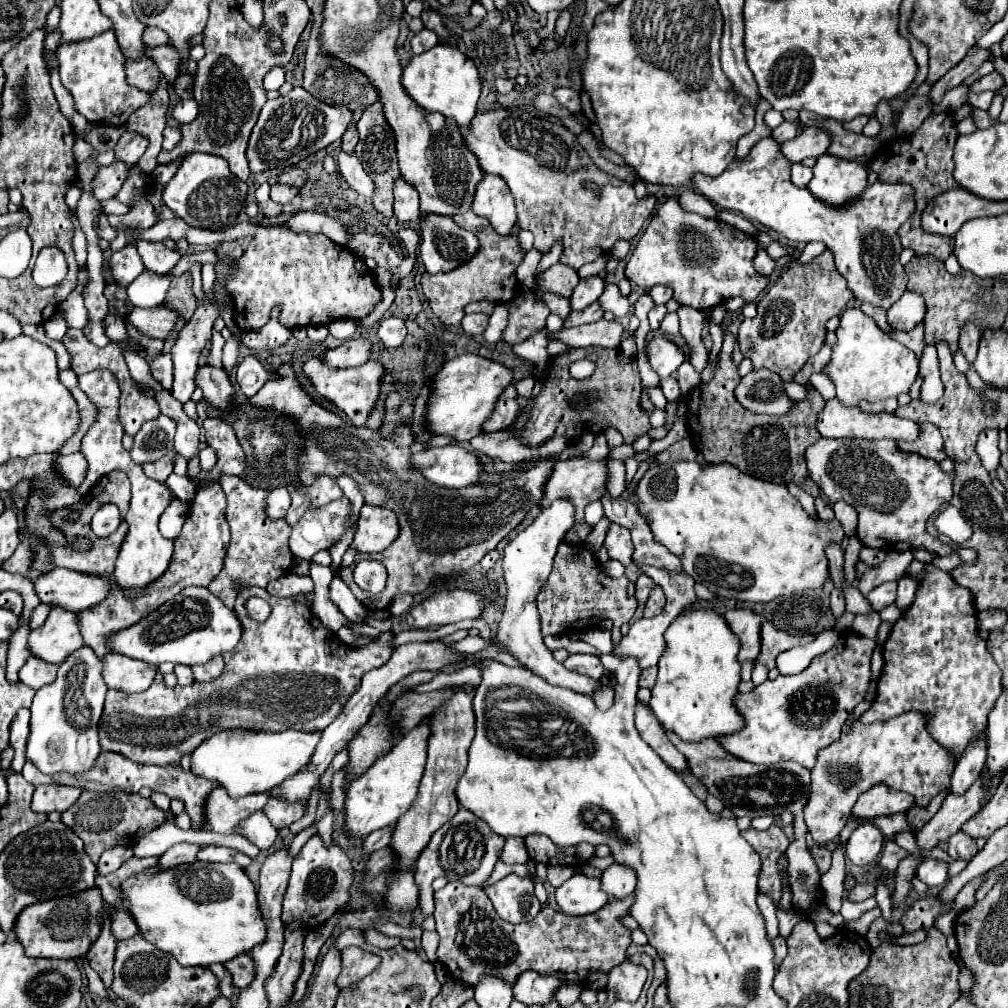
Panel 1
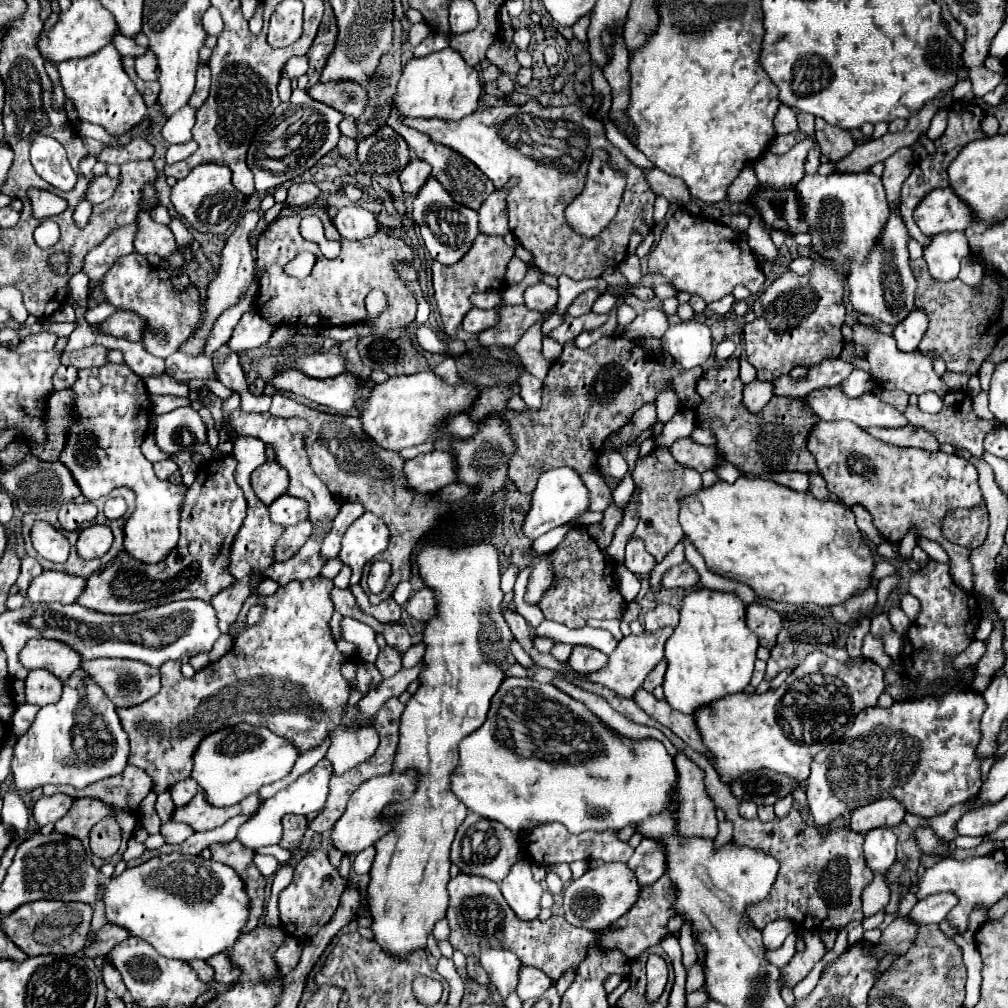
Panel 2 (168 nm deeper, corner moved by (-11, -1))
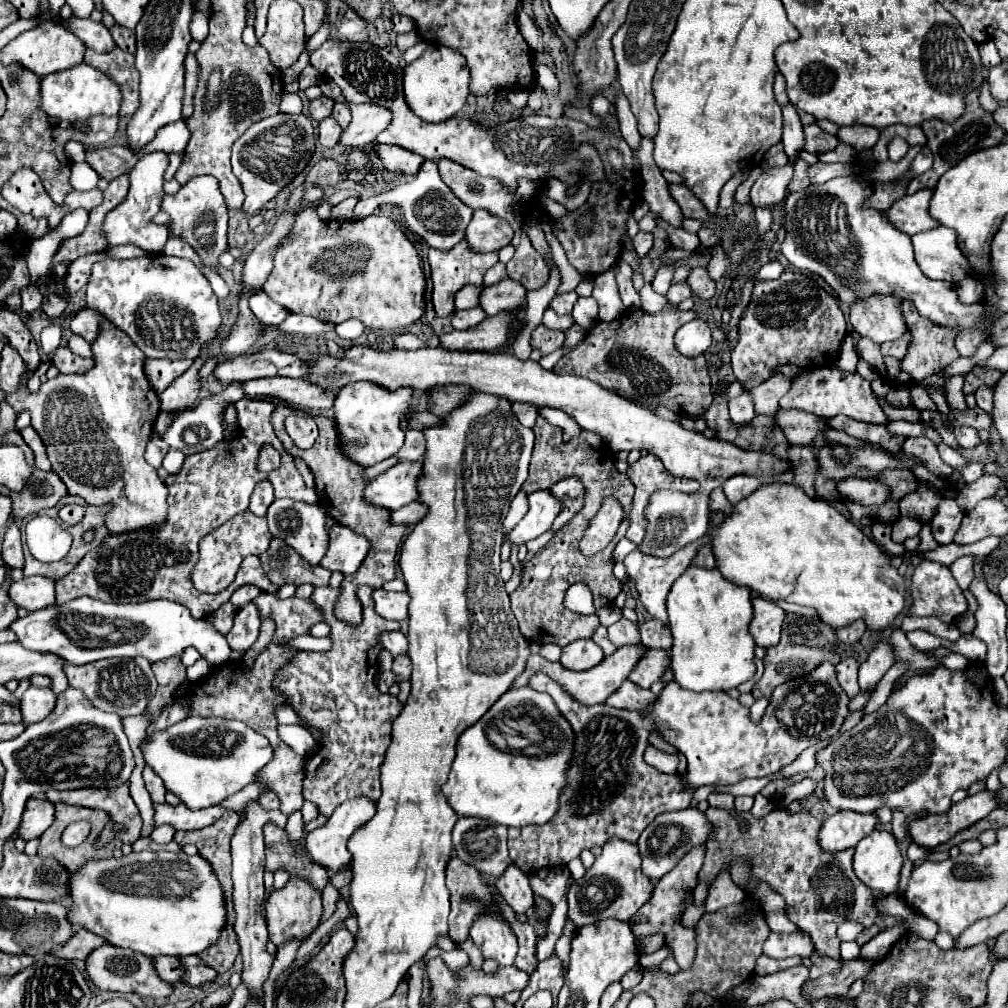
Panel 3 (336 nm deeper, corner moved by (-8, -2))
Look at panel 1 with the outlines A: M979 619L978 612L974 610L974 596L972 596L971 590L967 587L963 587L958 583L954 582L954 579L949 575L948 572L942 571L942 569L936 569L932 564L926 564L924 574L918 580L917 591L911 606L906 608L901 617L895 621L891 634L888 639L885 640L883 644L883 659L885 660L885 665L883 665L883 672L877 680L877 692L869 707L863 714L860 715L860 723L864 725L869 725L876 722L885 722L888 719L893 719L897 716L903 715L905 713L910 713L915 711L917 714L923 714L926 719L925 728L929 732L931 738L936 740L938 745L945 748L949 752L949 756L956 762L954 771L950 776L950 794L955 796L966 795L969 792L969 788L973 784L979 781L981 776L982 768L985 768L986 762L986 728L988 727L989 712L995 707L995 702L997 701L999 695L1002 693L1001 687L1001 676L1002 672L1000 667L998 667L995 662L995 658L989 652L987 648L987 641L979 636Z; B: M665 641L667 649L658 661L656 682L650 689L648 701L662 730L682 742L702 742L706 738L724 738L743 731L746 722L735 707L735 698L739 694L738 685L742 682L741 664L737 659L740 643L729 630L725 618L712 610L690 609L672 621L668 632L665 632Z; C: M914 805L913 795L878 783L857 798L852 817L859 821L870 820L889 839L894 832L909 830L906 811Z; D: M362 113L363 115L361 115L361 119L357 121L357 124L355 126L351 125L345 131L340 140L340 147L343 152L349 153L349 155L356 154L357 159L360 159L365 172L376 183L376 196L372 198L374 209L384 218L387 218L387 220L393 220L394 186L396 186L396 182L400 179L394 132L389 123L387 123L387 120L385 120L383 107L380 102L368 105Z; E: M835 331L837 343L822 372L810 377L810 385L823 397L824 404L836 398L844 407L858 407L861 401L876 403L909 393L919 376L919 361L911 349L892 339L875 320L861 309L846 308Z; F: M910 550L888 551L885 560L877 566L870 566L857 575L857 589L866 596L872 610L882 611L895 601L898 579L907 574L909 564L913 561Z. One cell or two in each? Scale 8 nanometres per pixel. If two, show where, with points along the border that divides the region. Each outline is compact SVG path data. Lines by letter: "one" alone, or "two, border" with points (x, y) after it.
A: two, border (984, 735), (978, 737), (962, 753), (957, 762)
B: one
C: two, border (905, 812), (875, 815), (869, 819)
D: two, border (355, 125), (358, 135), (354, 149), (355, 153)
E: two, border (821, 373), (832, 383), (836, 397)
F: two, border (897, 580), (881, 582), (866, 596)

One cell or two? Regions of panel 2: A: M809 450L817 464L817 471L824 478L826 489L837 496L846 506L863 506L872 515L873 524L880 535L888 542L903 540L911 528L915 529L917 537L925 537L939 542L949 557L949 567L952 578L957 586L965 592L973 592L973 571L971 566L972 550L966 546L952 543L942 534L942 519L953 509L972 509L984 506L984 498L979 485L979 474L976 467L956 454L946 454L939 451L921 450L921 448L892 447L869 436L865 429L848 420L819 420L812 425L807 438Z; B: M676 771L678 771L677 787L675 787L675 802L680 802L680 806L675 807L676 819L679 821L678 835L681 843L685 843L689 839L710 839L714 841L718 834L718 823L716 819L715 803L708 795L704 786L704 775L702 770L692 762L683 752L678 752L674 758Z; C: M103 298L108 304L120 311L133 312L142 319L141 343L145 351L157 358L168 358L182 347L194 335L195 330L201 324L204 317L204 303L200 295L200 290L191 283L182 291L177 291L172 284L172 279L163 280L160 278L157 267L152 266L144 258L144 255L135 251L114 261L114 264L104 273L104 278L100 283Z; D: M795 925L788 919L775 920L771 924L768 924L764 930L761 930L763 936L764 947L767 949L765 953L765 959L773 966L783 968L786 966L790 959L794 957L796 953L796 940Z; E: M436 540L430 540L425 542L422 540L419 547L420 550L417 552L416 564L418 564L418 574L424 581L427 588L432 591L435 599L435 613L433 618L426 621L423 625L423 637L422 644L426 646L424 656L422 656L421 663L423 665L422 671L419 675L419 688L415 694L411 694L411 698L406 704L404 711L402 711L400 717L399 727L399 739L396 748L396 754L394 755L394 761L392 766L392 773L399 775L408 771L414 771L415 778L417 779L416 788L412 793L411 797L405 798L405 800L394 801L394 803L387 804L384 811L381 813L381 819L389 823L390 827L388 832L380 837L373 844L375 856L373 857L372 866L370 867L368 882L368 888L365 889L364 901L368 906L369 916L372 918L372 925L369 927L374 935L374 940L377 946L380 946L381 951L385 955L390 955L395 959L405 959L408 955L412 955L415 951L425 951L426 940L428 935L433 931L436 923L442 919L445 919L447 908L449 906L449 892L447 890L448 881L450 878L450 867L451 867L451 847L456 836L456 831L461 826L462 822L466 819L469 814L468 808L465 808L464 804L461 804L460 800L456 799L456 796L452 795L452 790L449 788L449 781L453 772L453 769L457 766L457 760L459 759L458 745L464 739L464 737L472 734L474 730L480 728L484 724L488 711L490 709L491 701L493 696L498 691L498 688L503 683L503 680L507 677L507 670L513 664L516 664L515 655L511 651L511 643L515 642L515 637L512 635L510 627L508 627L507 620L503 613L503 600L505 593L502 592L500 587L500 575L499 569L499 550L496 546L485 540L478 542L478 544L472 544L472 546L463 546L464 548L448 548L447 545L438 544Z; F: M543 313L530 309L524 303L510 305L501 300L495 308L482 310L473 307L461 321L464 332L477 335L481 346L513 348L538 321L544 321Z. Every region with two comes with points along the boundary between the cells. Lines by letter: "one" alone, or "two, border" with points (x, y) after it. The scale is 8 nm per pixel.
A: one
B: one
C: one
D: two, border (794, 933), (792, 932), (778, 947), (767, 951)
E: one
F: two, border (495, 308), (498, 315), (496, 323), (492, 327), (482, 330), (477, 335)

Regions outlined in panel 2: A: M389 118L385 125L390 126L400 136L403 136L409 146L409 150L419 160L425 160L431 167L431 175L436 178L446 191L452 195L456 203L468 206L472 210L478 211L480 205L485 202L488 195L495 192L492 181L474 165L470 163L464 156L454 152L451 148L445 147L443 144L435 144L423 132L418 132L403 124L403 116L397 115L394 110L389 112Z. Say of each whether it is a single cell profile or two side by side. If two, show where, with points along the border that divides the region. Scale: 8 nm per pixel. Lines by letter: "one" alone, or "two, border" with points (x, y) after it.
A: one

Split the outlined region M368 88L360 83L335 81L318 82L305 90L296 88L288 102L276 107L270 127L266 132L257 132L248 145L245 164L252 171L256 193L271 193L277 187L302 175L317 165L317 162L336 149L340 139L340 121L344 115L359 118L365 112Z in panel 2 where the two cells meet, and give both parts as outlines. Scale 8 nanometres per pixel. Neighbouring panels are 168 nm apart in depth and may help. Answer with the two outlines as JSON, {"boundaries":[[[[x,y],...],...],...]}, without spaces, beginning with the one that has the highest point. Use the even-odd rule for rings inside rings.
{"boundaries":[[[[335,81],[331,83],[318,82],[307,88],[308,95],[326,107],[334,108],[342,115],[359,118],[365,112],[368,98],[368,88],[360,83]]],[[[307,89],[292,91],[290,100],[276,107],[268,130],[257,132],[248,145],[245,164],[252,171],[255,192],[271,193],[284,182],[316,166],[323,156],[336,149],[343,118],[344,115],[334,108],[313,100]]]]}

